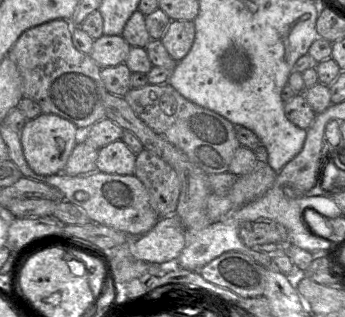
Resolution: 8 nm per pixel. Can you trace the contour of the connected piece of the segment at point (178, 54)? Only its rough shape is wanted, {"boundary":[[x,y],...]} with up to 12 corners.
{"boundary":[[171,20],[160,39],[179,62],[190,51],[195,24]]}

